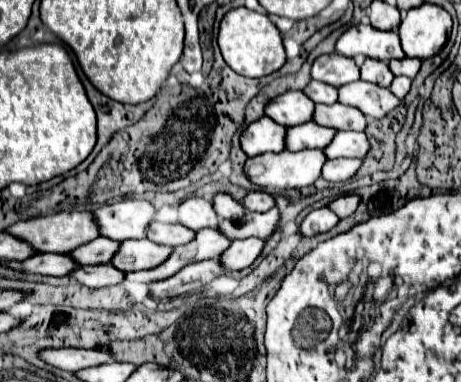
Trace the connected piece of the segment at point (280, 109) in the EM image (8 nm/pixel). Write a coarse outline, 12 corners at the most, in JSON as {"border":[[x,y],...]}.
{"border":[[303,91],[269,101],[265,115],[293,127],[309,121],[315,103]]}

